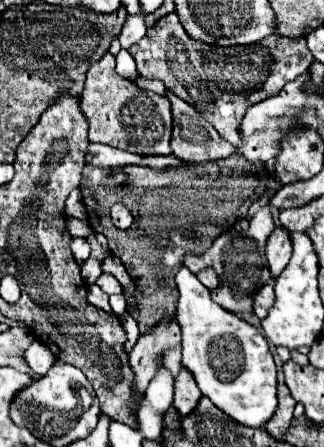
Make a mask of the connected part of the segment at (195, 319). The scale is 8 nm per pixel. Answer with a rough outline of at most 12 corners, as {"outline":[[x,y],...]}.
{"outline":[[180,267],[182,365],[234,421],[278,405],[266,337]]}

